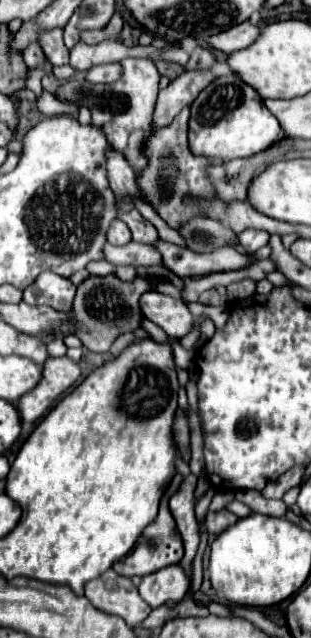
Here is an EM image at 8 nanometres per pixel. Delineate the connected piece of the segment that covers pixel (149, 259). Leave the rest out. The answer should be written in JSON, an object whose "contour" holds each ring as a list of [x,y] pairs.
{"contour":[[[137,242],[125,244],[125,246],[105,246],[105,256],[113,264],[129,264],[133,268],[137,266],[163,266],[163,258],[153,246],[143,246]]]}

